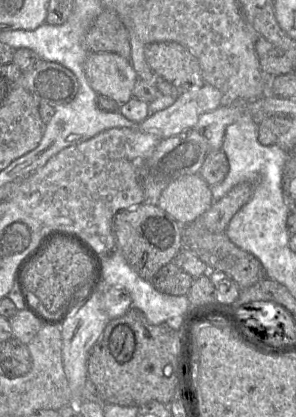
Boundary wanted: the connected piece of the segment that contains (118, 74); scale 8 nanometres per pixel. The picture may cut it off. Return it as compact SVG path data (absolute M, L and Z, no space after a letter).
M112 52L89 53L84 71L90 86L98 95L114 99L121 105L133 97L133 88L139 79L130 60Z

